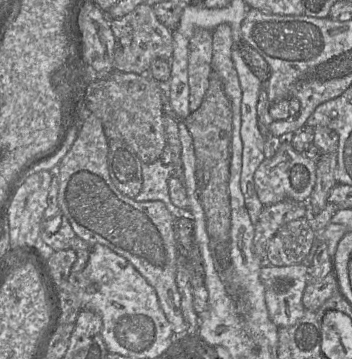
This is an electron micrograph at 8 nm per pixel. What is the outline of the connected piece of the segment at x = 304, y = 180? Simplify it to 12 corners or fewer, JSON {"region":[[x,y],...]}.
{"region":[[289,136],[254,173],[264,206],[307,202],[316,161],[296,152]]}

